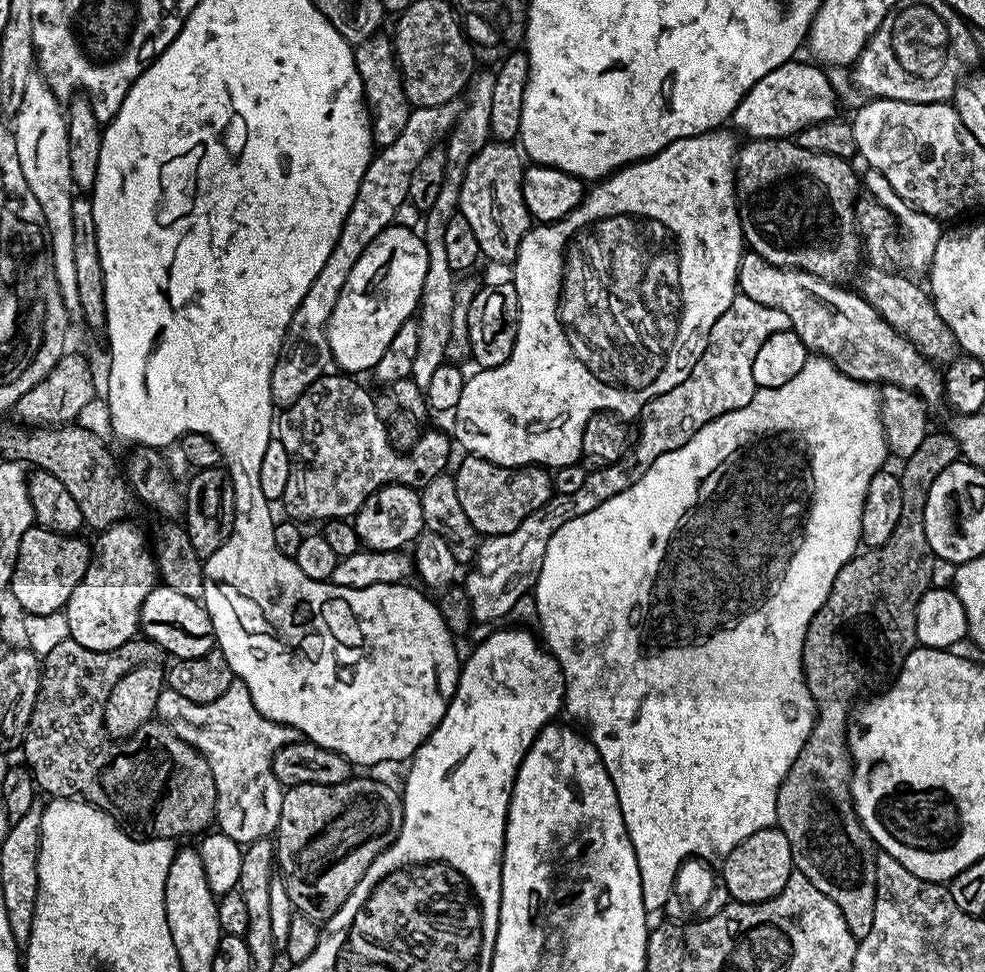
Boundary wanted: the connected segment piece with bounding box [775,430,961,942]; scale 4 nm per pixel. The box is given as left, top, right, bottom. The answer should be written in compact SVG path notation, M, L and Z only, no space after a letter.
M932 430L926 438L922 438L922 446L918 446L918 450L914 450L914 454L903 461L901 468L904 469L898 472L902 486L902 514L898 517L898 526L894 526L894 534L890 534L882 546L853 556L850 562L846 562L846 566L842 566L842 570L838 570L838 578L834 578L826 602L808 623L802 646L800 661L804 681L816 704L816 724L780 784L775 827L780 828L790 841L795 871L810 878L810 882L814 882L814 886L818 886L818 890L822 890L822 894L826 894L826 898L830 898L830 902L842 910L842 918L846 918L846 926L850 926L850 934L854 934L857 942L870 934L870 926L874 924L878 852L852 804L850 760L846 755L846 717L853 707L852 699L863 688L872 688L880 683L883 685L889 678L895 677L902 662L917 647L916 603L930 587L934 567L930 542L926 542L926 498L930 494L930 486L934 486L934 478L938 478L938 474L942 474L948 464L957 463L960 459L960 447L947 431Z

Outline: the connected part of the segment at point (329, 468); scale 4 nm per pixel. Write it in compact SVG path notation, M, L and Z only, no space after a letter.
M329 374L318 378L304 391L302 398L298 398L288 408L283 409L278 416L278 438L286 446L286 450L292 455L292 465L290 466L290 482L286 482L286 490L284 491L284 499L282 507L285 508L287 515L293 521L305 522L304 520L320 520L319 522L327 522L329 520L342 520L345 518L355 517L356 511L370 499L379 488L385 488L388 484L401 484L407 488L415 488L417 490L425 488L430 482L434 482L434 478L445 475L448 464L448 459L452 456L452 448L454 449L453 441L444 432L428 432L425 431L416 440L416 445L411 450L401 450L396 448L390 442L388 437L388 426L383 420L379 419L374 414L373 393L368 393L362 385L359 384L359 379L353 378L348 374Z

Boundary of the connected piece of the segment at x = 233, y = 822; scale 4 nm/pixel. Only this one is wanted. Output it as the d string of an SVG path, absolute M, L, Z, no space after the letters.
M239 682L232 683L220 698L205 704L190 702L165 686L162 694L158 694L156 716L175 736L194 746L206 758L216 783L215 823L219 831L241 846L271 837L282 814L285 794L272 769L272 756L278 749L297 743L300 732L266 718L254 706L247 686Z

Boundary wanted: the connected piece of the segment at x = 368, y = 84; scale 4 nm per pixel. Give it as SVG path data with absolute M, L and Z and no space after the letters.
M379 32L361 44L355 45L355 65L364 84L364 97L371 112L372 139L380 148L390 146L402 132L411 112L411 104L405 98L404 83L400 67L396 63L395 49L391 37Z

